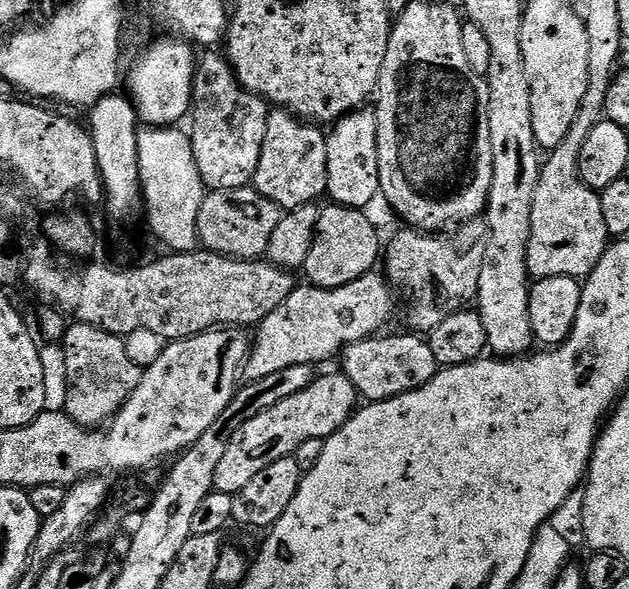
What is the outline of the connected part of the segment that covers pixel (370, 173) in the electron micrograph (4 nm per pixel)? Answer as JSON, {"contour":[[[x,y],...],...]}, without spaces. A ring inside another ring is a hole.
{"contour":[[[358,110],[336,122],[328,141],[328,191],[333,203],[351,210],[364,210],[381,195],[381,153],[378,126],[367,111]]]}

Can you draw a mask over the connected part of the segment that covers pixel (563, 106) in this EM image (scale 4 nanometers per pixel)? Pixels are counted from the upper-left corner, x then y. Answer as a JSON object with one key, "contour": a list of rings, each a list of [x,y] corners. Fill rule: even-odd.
{"contour":[[[563,31],[545,32],[523,45],[524,69],[529,75],[532,95],[532,125],[537,145],[544,146],[548,132],[554,139],[573,135],[582,100],[586,98],[590,74],[590,46],[584,34],[566,36]]]}

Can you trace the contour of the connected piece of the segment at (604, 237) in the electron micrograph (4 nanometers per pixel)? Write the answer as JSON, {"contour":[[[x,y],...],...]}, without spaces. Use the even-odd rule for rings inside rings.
{"contour":[[[556,168],[543,177],[536,193],[536,207],[532,209],[532,239],[528,242],[528,271],[533,277],[587,278],[610,247],[610,235],[601,208],[601,193],[593,192],[575,171]]]}

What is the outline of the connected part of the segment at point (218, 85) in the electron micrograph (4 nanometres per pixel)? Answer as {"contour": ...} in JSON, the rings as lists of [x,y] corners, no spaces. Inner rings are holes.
{"contour":[[[208,56],[196,74],[194,85],[193,128],[190,133],[192,153],[198,166],[205,189],[212,192],[232,192],[253,183],[264,158],[264,150],[269,143],[267,103],[261,102],[240,85],[229,61],[216,56]]]}

